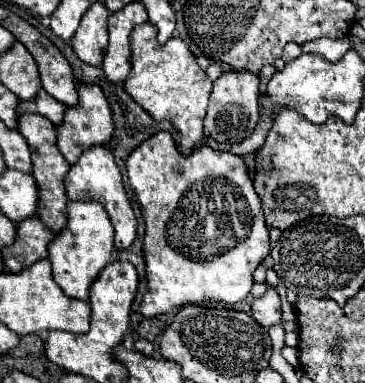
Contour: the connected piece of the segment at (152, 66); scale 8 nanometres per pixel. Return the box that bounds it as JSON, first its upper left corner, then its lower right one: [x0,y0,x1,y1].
[124,23,212,155]

